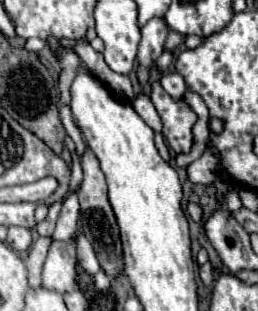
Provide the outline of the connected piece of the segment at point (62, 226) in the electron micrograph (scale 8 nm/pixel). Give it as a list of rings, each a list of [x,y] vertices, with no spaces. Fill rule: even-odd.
[[[75,192],[75,194],[71,194],[71,196],[63,202],[63,208],[61,208],[61,212],[59,212],[57,228],[55,228],[53,238],[55,238],[55,240],[71,242],[71,240],[73,240],[73,234],[75,234],[77,218],[79,218],[79,202],[77,202],[77,192]]]

